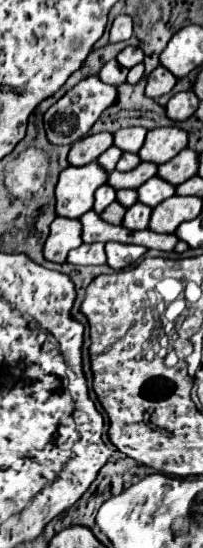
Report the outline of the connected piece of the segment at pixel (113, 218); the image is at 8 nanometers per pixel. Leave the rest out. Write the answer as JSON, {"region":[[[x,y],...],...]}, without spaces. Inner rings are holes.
{"region":[[[113,201],[113,203],[101,213],[103,221],[109,221],[111,225],[119,225],[119,223],[123,221],[123,215],[125,215],[125,207],[117,205],[117,201]]]}

